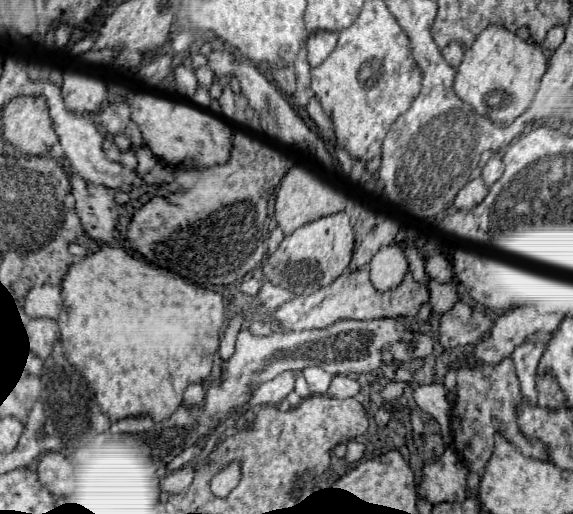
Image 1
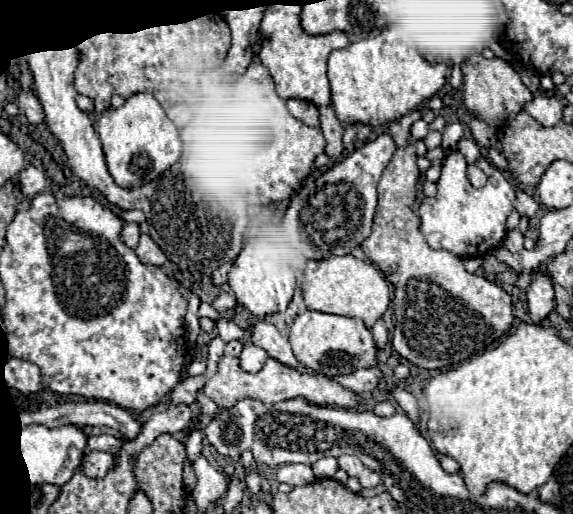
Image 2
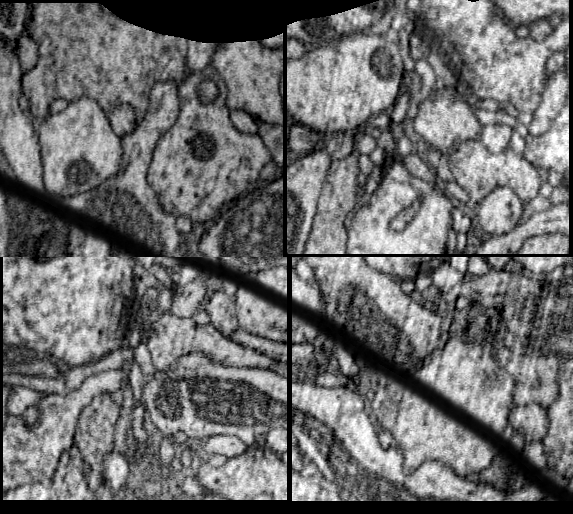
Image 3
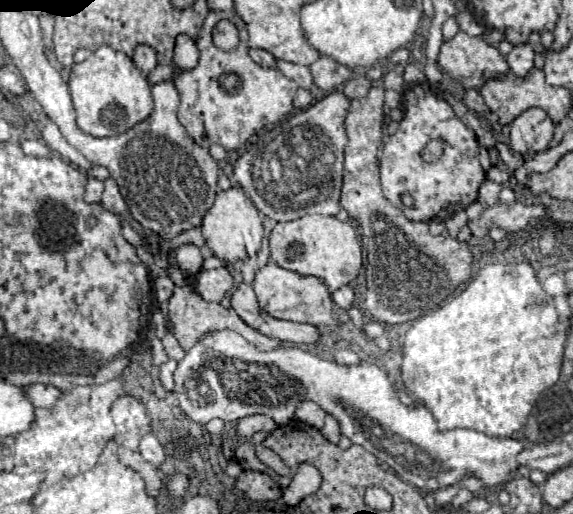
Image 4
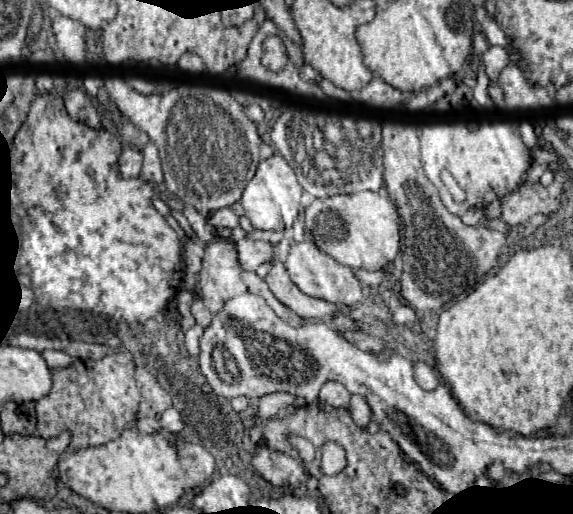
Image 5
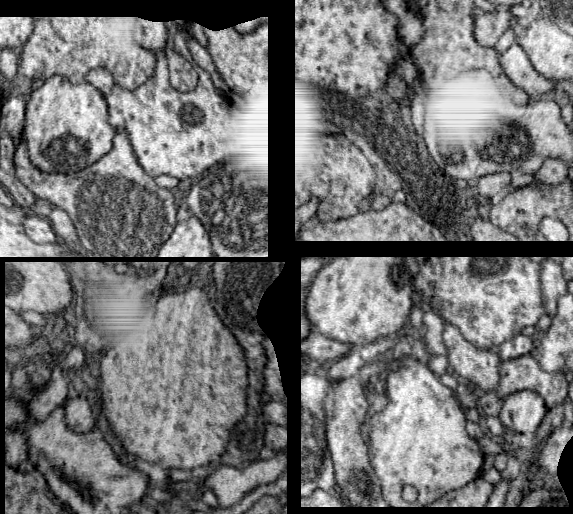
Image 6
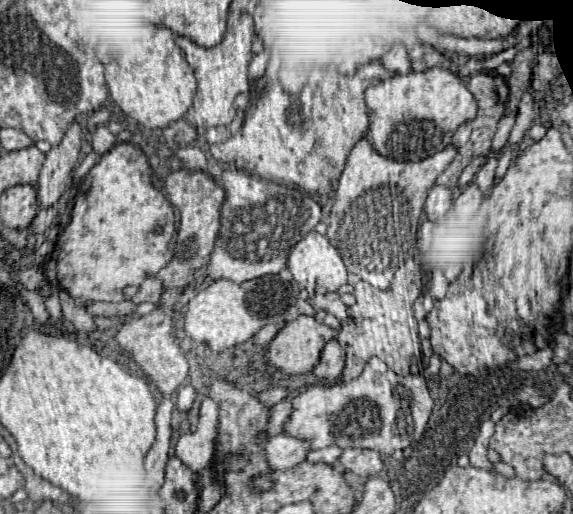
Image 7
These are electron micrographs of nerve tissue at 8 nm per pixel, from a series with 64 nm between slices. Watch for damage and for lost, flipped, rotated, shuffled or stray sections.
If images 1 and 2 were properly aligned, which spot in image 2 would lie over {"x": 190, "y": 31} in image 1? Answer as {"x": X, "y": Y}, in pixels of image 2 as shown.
{"x": 443, "y": 95}

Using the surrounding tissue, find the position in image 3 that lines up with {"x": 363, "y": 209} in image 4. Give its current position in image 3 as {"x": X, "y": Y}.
{"x": 331, "y": 270}

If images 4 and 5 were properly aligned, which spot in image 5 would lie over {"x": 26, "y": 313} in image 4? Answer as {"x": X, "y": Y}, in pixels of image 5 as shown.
{"x": 59, "y": 282}

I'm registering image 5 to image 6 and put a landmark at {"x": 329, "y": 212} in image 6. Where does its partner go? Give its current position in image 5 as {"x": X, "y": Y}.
{"x": 87, "y": 437}

